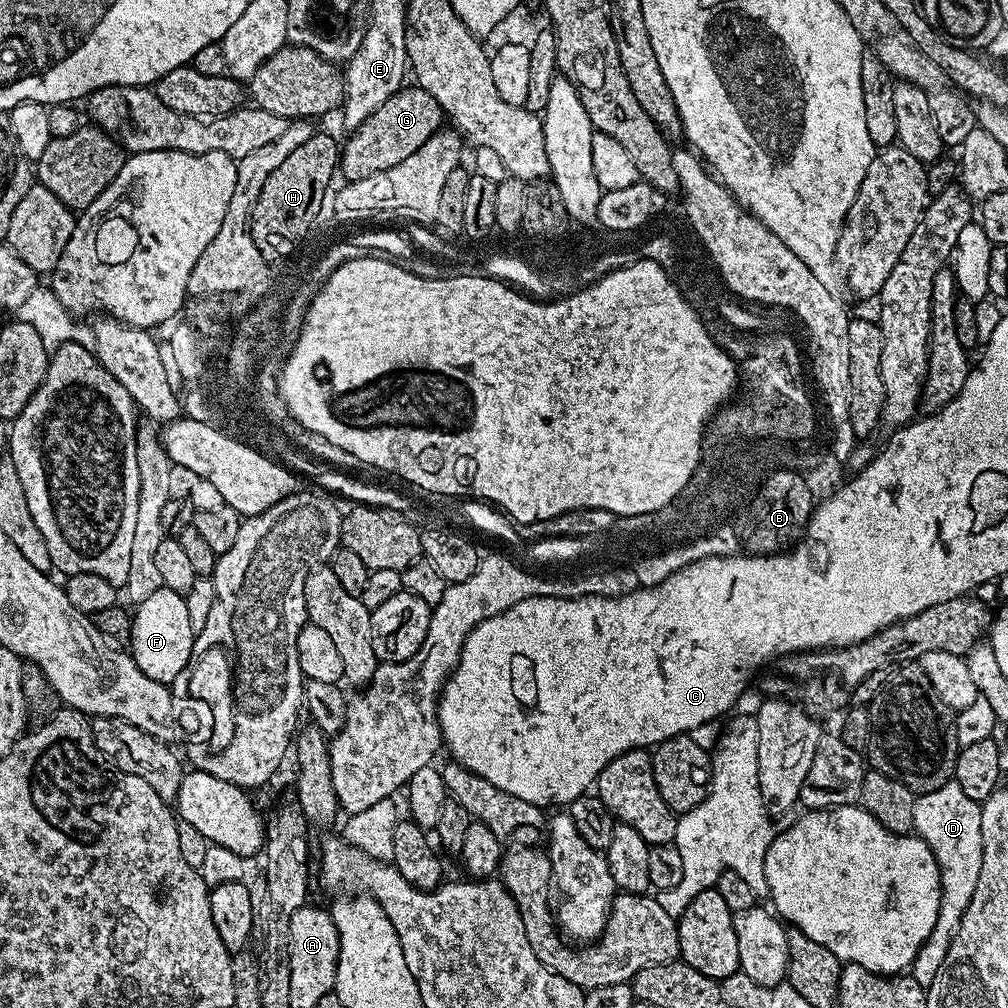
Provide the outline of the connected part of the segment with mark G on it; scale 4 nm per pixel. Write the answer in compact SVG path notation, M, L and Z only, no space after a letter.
M405 86L395 92L378 110L362 122L360 128L351 133L348 145L343 145L340 153L339 171L344 172L343 179L361 180L370 178L370 174L378 174L382 170L390 170L390 166L398 166L398 162L406 162L418 146L422 146L436 132L441 131L445 123L444 111L438 102L426 90L419 86Z

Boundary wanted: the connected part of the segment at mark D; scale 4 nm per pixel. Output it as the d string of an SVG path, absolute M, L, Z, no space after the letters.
M955 782L938 786L938 790L917 795L914 806L914 832L921 840L927 842L938 862L942 890L938 906L938 922L934 922L930 938L926 938L926 942L918 950L910 969L912 979L927 990L946 958L946 950L950 950L954 934L962 922L962 914L966 914L966 906L970 906L974 898L974 889L978 886L978 874L982 874L984 839L980 804L974 798L969 798L962 791L962 786L958 786Z

